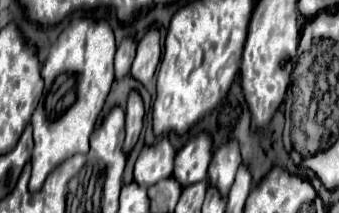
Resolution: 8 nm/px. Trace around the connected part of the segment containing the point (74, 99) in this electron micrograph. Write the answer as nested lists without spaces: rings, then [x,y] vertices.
[[[71,19],[71,23],[51,45],[49,57],[41,69],[41,77],[45,79],[43,99],[31,117],[35,139],[31,157],[33,171],[29,179],[31,193],[41,189],[49,171],[53,171],[61,161],[69,159],[75,153],[89,151],[89,135],[95,129],[95,121],[115,79],[113,55],[113,31],[107,21],[95,19]]]

